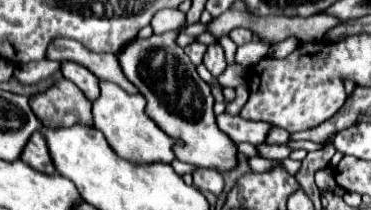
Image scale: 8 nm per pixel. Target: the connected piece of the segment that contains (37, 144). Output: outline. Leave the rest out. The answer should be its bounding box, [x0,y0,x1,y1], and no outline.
[20,131,56,175]

